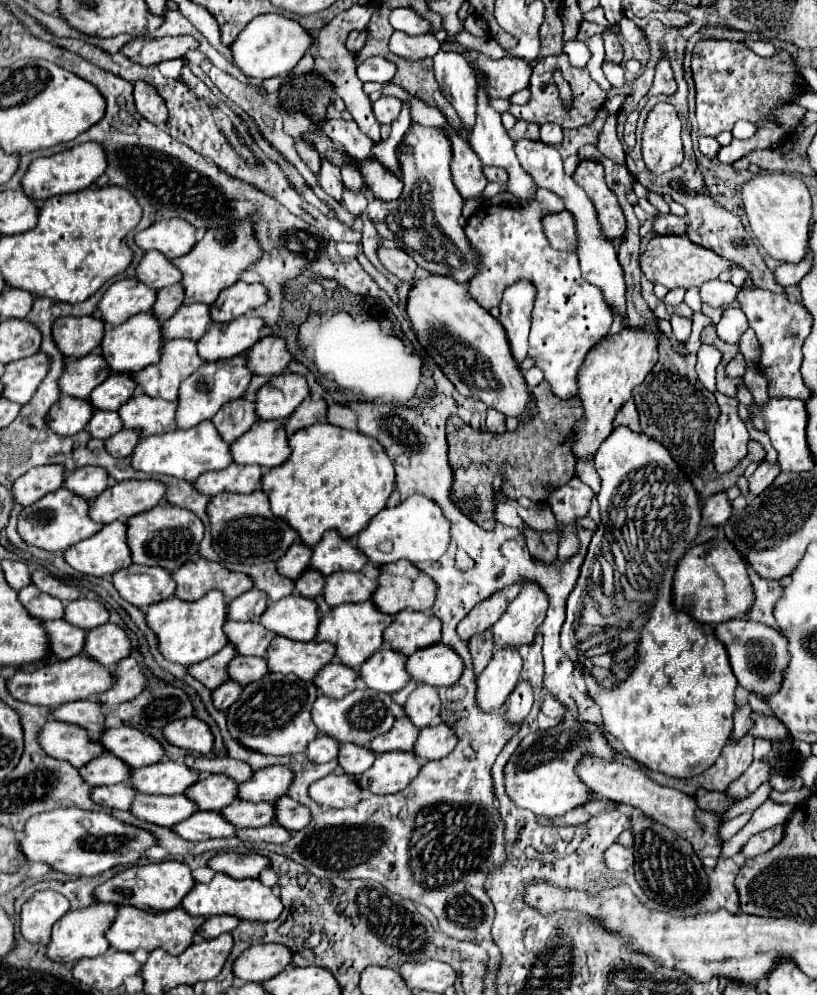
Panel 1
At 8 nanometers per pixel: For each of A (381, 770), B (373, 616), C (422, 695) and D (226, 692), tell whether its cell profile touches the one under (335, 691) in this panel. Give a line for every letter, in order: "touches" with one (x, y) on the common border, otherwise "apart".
A: apart
B: touches (345, 664)
C: apart
D: apart

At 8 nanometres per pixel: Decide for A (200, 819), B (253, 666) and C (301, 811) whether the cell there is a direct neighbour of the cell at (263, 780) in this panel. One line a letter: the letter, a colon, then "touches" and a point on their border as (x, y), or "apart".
A: apart
B: apart
C: touches (278, 797)

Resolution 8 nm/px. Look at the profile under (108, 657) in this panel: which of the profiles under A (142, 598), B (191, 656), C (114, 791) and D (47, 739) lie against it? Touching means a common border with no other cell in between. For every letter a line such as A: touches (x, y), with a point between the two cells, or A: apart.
A: apart
B: apart
C: apart
D: apart

